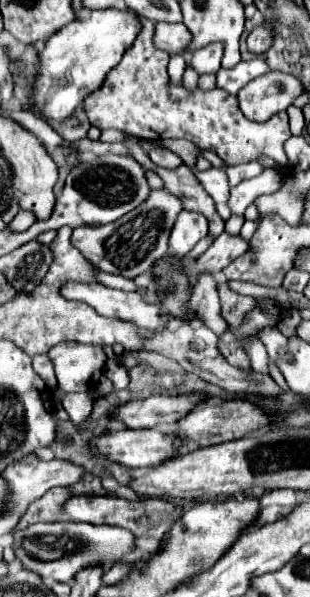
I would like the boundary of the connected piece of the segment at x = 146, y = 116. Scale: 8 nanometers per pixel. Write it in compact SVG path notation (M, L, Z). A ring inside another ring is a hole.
M145 18L139 20L141 30L133 46L125 52L123 62L119 62L107 74L103 86L85 100L85 112L91 126L97 126L99 130L117 128L141 140L185 138L199 150L215 152L227 166L269 156L279 164L279 168L285 168L287 156L283 152L283 144L291 136L287 112L279 112L267 122L253 122L241 116L241 110L237 108L237 96L231 96L221 88L195 88L191 92L183 84L171 84L167 74L169 54L153 46L155 24Z

